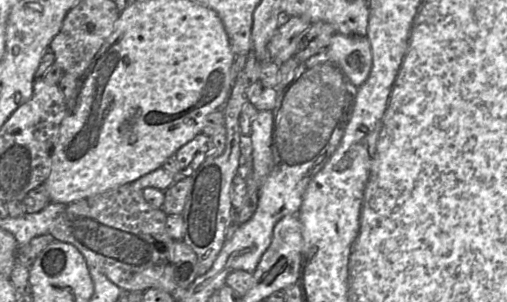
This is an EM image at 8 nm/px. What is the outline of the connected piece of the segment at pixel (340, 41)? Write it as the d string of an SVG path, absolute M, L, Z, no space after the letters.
M336 33L326 53L339 64L355 87L359 88L366 82L372 67L372 50L366 36Z

